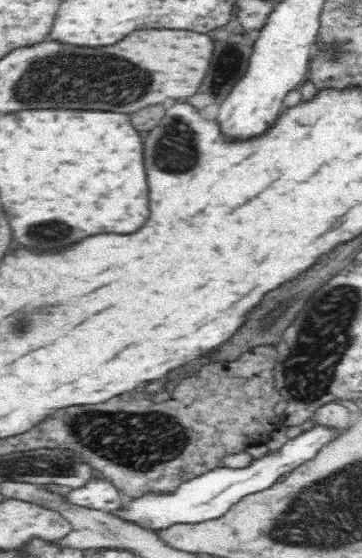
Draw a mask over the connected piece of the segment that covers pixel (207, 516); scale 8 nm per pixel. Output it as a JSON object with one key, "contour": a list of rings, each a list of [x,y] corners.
{"contour":[[[315,425],[300,436],[289,439],[276,453],[254,460],[249,468],[215,468],[184,482],[173,494],[142,494],[132,498],[127,508],[117,509],[114,513],[150,531],[173,526],[175,522],[203,522],[219,518],[245,496],[270,488],[280,476],[315,458],[319,450],[338,435],[339,431],[333,427]]]}

